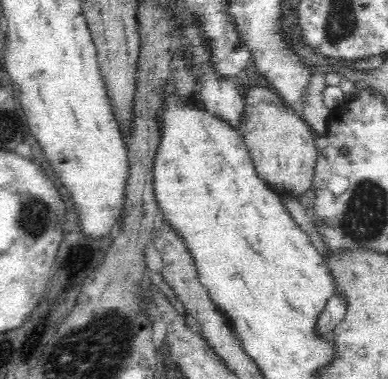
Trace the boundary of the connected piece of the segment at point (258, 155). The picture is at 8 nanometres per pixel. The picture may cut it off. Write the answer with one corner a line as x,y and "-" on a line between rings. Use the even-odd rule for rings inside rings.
254,86
245,91
245,125
241,135
257,178
281,200
301,199
315,180
318,151
313,130
301,119
298,109
287,106
283,98
265,87

